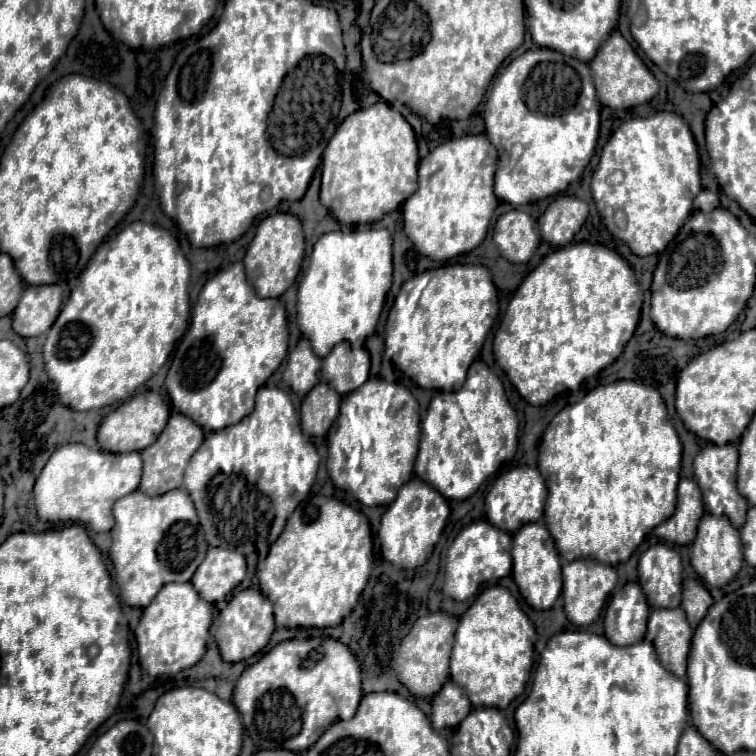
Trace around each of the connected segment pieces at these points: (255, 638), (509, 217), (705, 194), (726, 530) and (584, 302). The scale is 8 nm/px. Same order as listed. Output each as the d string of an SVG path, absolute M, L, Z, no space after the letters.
M254 587L236 593L230 599L230 603L226 605L226 609L222 609L218 613L218 617L214 619L212 631L214 631L212 635L218 643L218 649L220 649L220 655L224 661L236 663L236 661L244 661L244 659L256 655L260 649L266 647L266 643L270 641L270 635L274 633L274 615L272 615L270 599L264 597Z
M508 211L500 215L492 233L500 255L510 263L528 263L540 243L538 229L534 243L534 227L534 219L522 211Z
M703 189L693 201L693 209L696 211L704 211L704 213L710 213L715 208L719 207L720 200L718 194Z
M706 513L698 525L698 535L692 543L692 553L690 553L692 567L696 573L712 587L724 587L742 567L744 557L742 557L742 543L740 543L740 531L730 525L728 517L716 517Z
M577 242L571 243L560 249L556 249L546 255L542 259L542 263L522 281L522 285L518 287L513 293L512 301L504 313L504 319L494 335L494 357L496 357L496 363L506 371L508 379L514 383L514 387L518 389L518 393L532 405L544 405L548 403L550 399L554 399L558 393L562 391L577 391L581 385L586 385L586 381L589 378L593 380L598 379L598 374L608 367L610 363L614 363L622 351L624 351L624 345L632 339L634 331L636 331L636 325L638 325L638 319L640 319L640 307L642 307L642 301L640 301L640 287L638 287L638 279L634 275L634 271L630 264L618 255L618 253L608 247L604 247L602 244L590 243L590 242Z

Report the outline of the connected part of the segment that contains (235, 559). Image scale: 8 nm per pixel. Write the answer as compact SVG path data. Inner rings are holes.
M208 549L206 559L196 569L192 585L210 603L224 601L246 577L246 559L232 549Z

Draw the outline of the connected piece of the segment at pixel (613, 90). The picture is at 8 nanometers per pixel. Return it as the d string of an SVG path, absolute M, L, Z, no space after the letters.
M614 31L598 49L596 57L590 63L594 87L598 93L598 99L602 105L612 109L630 109L642 103L648 103L658 93L658 81L648 71L648 67L642 63L642 59L636 55L632 45L620 35L620 31Z

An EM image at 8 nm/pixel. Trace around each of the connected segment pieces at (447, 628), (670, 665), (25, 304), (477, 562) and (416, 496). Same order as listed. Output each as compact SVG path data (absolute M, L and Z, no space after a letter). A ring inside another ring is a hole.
M432 613L426 617L420 617L410 633L402 639L400 643L400 653L398 653L398 681L408 687L412 695L418 697L432 697L438 693L438 689L448 681L450 671L450 651L454 645L454 631L458 627L458 619L448 615L448 613Z
M654 609L650 623L658 623L652 645L660 657L660 663L670 673L684 679L686 657L692 641L692 627L686 621L686 613L682 613L682 609Z
M28 285L12 315L12 329L22 337L42 335L56 321L60 305L60 285Z
M474 521L468 527L464 527L446 553L446 579L442 587L444 595L452 597L454 601L466 601L478 593L482 583L510 575L510 545L512 537L502 529L496 529L488 521Z
M418 477L410 479L404 487L400 487L396 501L382 515L382 523L378 531L382 543L382 557L398 569L422 565L430 557L436 541L440 539L448 513L450 509L446 497L442 497L436 489L432 489L424 481L418 481Z

